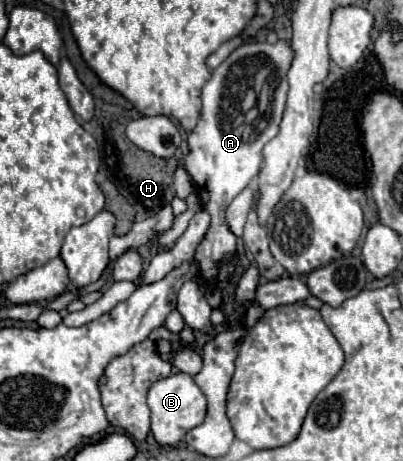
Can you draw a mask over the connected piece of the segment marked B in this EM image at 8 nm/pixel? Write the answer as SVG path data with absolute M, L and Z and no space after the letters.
M175 373L151 385L147 395L147 405L151 409L151 431L159 445L177 445L185 433L203 423L207 413L207 399L195 385L193 377L187 373Z

